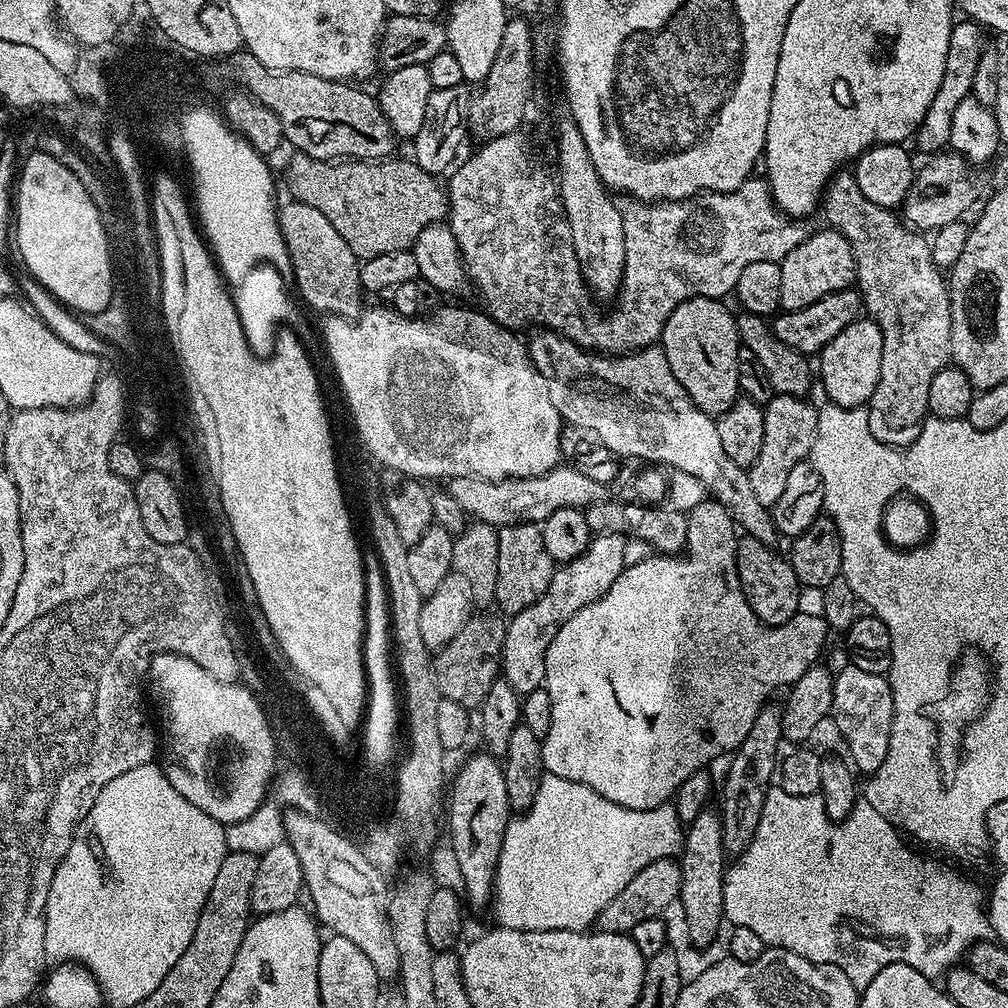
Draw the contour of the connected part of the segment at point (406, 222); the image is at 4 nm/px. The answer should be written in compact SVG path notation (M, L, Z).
M303 154L293 157L288 164L292 196L324 214L360 262L388 251L411 249L424 227L448 215L445 185L411 158L325 162Z

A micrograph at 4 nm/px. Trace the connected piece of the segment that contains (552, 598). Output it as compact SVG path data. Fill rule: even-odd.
M601 532L593 535L586 550L578 558L565 560L553 571L550 586L526 610L511 617L506 623L506 638L502 642L500 672L502 679L522 698L543 685L546 678L546 650L550 642L562 630L562 626L578 610L590 606L614 586L614 582L624 573L625 562L622 548L625 537L618 532Z

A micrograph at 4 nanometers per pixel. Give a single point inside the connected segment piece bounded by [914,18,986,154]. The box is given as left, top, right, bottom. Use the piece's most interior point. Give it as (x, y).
(966, 46)

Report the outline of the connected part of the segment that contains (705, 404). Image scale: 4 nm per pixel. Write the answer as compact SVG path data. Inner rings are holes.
M695 296L682 302L666 318L666 326L662 330L658 341L659 347L664 349L666 362L670 362L670 370L674 370L674 378L682 382L682 390L690 394L694 406L713 418L721 416L732 403L741 395L738 386L738 350L742 347L740 335L736 329L735 315L719 299L711 296Z

